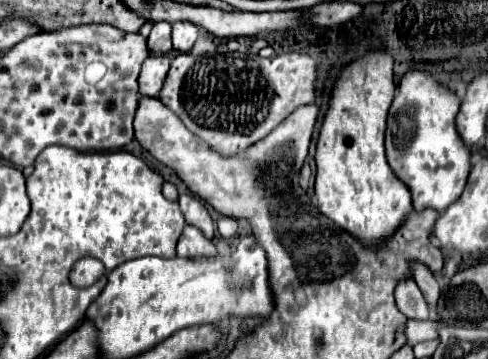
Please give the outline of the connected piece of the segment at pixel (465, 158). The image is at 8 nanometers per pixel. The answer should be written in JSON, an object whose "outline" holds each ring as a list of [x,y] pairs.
{"outline":[[[407,71],[399,81],[387,115],[385,149],[391,171],[409,187],[417,211],[427,207],[443,211],[465,189],[471,171],[471,153],[455,129],[459,105],[455,91],[425,71]]]}

